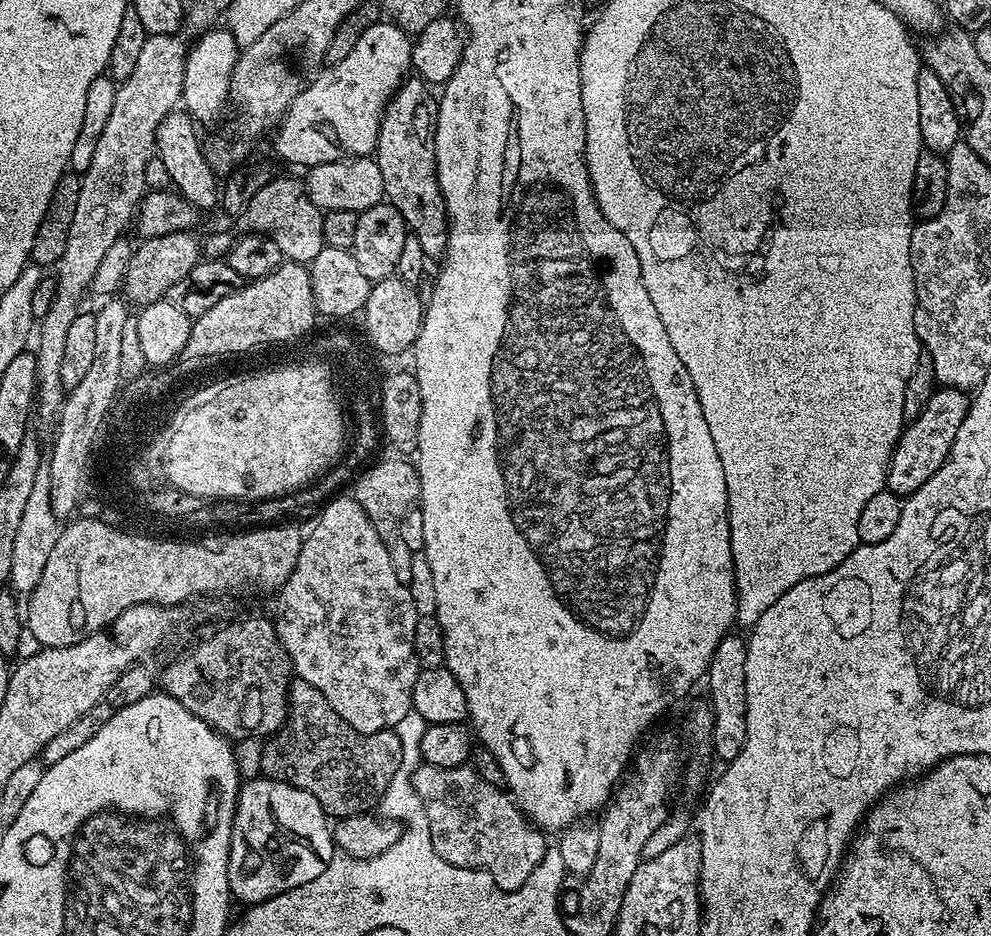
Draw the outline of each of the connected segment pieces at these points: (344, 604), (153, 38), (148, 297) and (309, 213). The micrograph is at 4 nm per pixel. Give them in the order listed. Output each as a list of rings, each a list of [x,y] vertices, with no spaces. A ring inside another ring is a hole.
[[[337,494],[321,508],[324,509],[321,510],[316,525],[303,537],[298,562],[294,566],[290,578],[278,589],[278,595],[275,597],[275,599],[277,598],[276,616],[274,615],[276,633],[290,658],[293,673],[299,679],[310,682],[310,686],[314,686],[314,690],[321,692],[326,698],[326,702],[330,702],[330,706],[334,706],[334,710],[338,710],[338,714],[342,714],[342,718],[346,718],[346,722],[350,722],[350,726],[354,726],[354,730],[358,730],[362,734],[374,734],[387,728],[395,729],[396,724],[402,722],[402,718],[406,718],[406,714],[412,711],[414,682],[421,669],[414,654],[414,626],[418,619],[414,598],[410,598],[407,583],[400,580],[398,574],[394,574],[394,562],[390,562],[390,554],[386,554],[386,546],[382,542],[382,538],[378,538],[378,530],[374,530],[370,518],[366,518],[366,510],[362,510],[362,506],[358,506],[355,498],[348,494]]]
[[[152,34],[149,35],[148,41],[142,46],[142,51],[138,53],[138,66],[134,66],[134,74],[130,74],[130,78],[119,81],[118,87],[120,88],[116,92],[116,97],[111,97],[110,103],[111,108],[107,112],[108,117],[105,122],[105,129],[102,130],[101,137],[98,138],[98,144],[94,149],[94,158],[91,159],[89,169],[86,170],[80,176],[80,189],[78,190],[78,206],[74,210],[74,222],[70,222],[70,238],[66,238],[66,250],[62,250],[62,258],[54,265],[54,281],[55,281],[55,292],[53,294],[53,301],[50,303],[44,319],[41,319],[38,324],[38,339],[35,341],[36,353],[34,353],[34,359],[36,361],[36,383],[38,385],[38,412],[44,416],[52,416],[52,418],[59,417],[60,407],[64,405],[64,397],[66,395],[66,389],[62,386],[62,353],[66,346],[66,333],[70,331],[70,322],[74,322],[74,318],[82,310],[80,304],[84,300],[85,294],[92,287],[92,279],[97,273],[98,266],[101,265],[102,258],[105,257],[106,250],[109,249],[114,242],[118,241],[120,237],[123,237],[133,223],[134,217],[138,211],[138,205],[146,195],[146,187],[144,188],[144,171],[148,168],[148,159],[153,159],[154,149],[156,147],[156,131],[158,130],[159,124],[164,118],[178,108],[181,103],[184,94],[184,71],[186,70],[186,62],[188,61],[188,50],[190,47],[189,41],[183,40],[183,35],[180,34]]]
[[[175,232],[162,234],[158,238],[141,239],[133,247],[130,264],[126,268],[122,296],[129,305],[143,306],[165,299],[174,286],[174,282],[182,282],[190,270],[202,259],[202,244],[195,240],[192,232]]]
[[[277,175],[269,184],[262,186],[248,204],[246,219],[251,231],[269,236],[276,243],[285,261],[307,266],[326,247],[322,234],[324,212],[309,198],[307,187],[292,176]]]

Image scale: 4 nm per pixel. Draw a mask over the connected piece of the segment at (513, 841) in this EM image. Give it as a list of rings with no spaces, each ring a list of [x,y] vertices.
[[[421,762],[412,775],[412,785],[422,798],[422,806],[426,806],[430,838],[438,858],[446,858],[454,866],[481,868],[507,892],[516,892],[534,874],[534,866],[542,862],[545,833],[516,807],[503,787],[486,782],[475,768],[447,768]]]

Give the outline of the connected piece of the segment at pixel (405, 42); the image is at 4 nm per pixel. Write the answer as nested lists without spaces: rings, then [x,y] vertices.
[[[391,22],[370,25],[354,43],[354,48],[346,58],[336,64],[329,63],[313,76],[302,92],[294,98],[294,102],[288,107],[288,113],[274,132],[277,154],[288,164],[304,164],[305,169],[335,160],[371,157],[376,151],[378,130],[384,111],[388,109],[388,101],[404,83],[411,68],[412,40],[409,33]]]

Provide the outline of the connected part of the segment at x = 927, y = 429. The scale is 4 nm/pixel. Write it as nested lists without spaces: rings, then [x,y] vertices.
[[[937,387],[930,402],[926,402],[926,410],[922,410],[918,418],[907,421],[903,434],[894,446],[888,463],[887,491],[901,498],[910,497],[935,474],[938,466],[946,462],[962,422],[966,422],[969,403],[970,396],[965,389]]]

